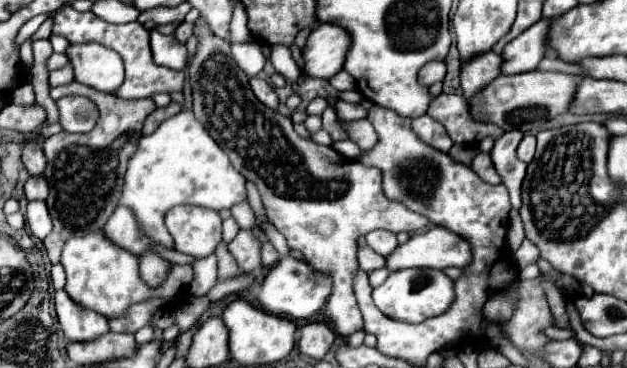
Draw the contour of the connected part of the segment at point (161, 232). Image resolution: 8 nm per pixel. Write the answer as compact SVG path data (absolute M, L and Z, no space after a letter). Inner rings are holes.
M182 109L178 115L166 119L152 135L142 137L138 143L138 149L134 153L134 157L128 163L128 171L124 177L124 187L122 187L122 197L120 197L120 205L126 205L134 211L138 223L142 225L144 233L150 235L156 243L164 245L164 247L172 247L174 241L164 225L164 215L166 211L170 211L172 207L176 207L178 203L186 203L186 205L198 205L198 207L206 207L206 209L214 209L214 211L222 211L222 209L230 209L234 207L238 201L246 199L246 187L244 187L246 179L242 177L242 173L238 173L232 165L230 159L226 157L226 153L218 147L218 143L206 133L206 129L202 127L202 123L194 117L192 111Z

